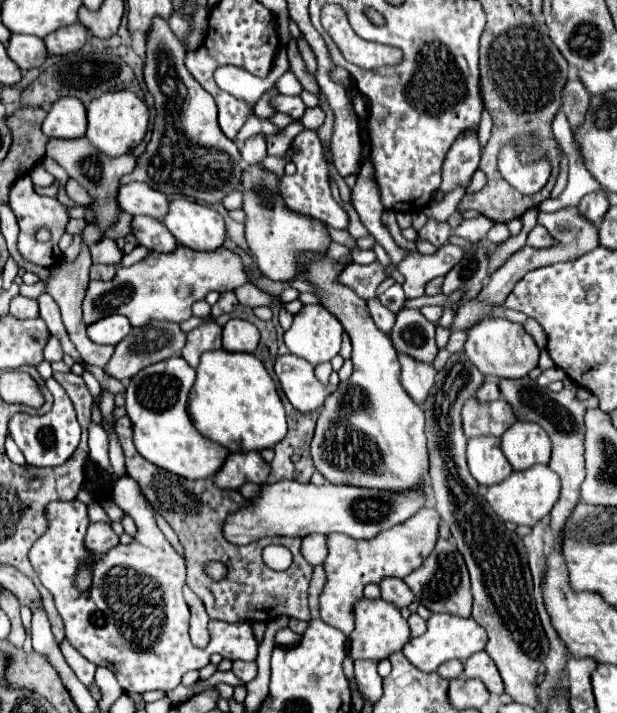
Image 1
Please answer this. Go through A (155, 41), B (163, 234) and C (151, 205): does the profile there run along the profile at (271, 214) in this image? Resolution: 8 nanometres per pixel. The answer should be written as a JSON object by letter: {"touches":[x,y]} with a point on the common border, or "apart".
{"A":{"touches":[241,178]},"B":"apart","C":"apart"}

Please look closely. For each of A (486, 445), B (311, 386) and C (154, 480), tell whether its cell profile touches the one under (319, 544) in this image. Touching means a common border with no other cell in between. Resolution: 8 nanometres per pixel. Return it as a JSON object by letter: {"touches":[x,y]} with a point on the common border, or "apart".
{"A":"apart","B":"apart","C":{"touches":[303,555]}}

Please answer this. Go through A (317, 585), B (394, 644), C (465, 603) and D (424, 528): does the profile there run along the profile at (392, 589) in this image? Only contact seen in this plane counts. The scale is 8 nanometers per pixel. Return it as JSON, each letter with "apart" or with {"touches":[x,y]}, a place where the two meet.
{"A":"apart","B":{"touches":[390,603]},"C":{"touches":[409,589]},"D":{"touches":[392,576]}}

